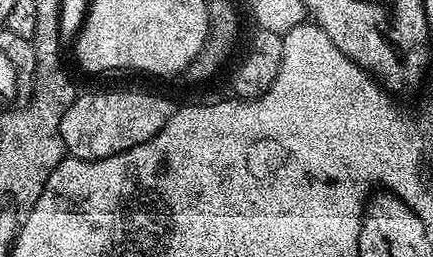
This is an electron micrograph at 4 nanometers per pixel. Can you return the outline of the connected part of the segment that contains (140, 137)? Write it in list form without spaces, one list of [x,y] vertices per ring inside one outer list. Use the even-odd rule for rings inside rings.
[[[115,89],[112,93],[80,92],[61,119],[63,148],[77,159],[105,159],[153,139],[169,123],[172,112],[170,99],[155,93],[134,93],[131,89]]]

